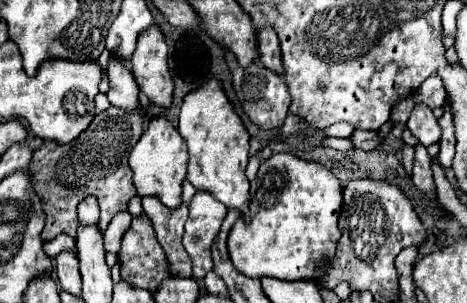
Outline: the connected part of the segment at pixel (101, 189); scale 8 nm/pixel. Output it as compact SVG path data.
M111 107L105 113L95 115L91 127L75 139L75 143L59 145L59 143L43 143L29 163L29 177L35 193L41 199L41 207L45 211L45 227L41 231L43 241L51 241L61 233L69 237L77 237L77 205L93 195L97 197L101 217L99 231L105 231L109 221L119 211L127 211L131 197L135 197L135 187L131 183L131 167L127 163L131 147L139 141L143 133L143 111L135 111L135 115L127 111L117 111Z

